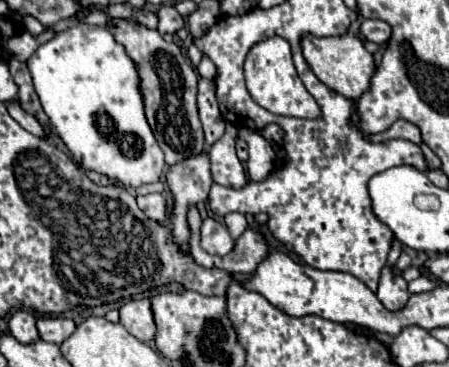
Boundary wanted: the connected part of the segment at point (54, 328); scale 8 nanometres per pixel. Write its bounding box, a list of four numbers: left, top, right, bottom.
[37,316,75,344]

